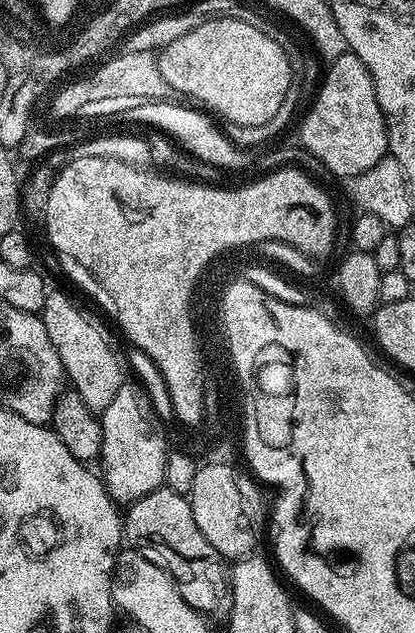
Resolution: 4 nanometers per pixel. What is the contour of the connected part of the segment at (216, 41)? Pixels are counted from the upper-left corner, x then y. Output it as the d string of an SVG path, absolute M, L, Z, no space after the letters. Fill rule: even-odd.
M228 17L212 18L206 18L198 27L191 29L191 33L183 33L179 41L171 41L171 45L160 51L157 64L159 73L163 73L163 81L167 81L171 89L191 97L214 116L222 115L225 123L263 125L271 121L271 117L280 112L288 95L292 81L290 56L285 56L284 49L272 39L269 31L255 29L255 25L247 25L247 21Z

